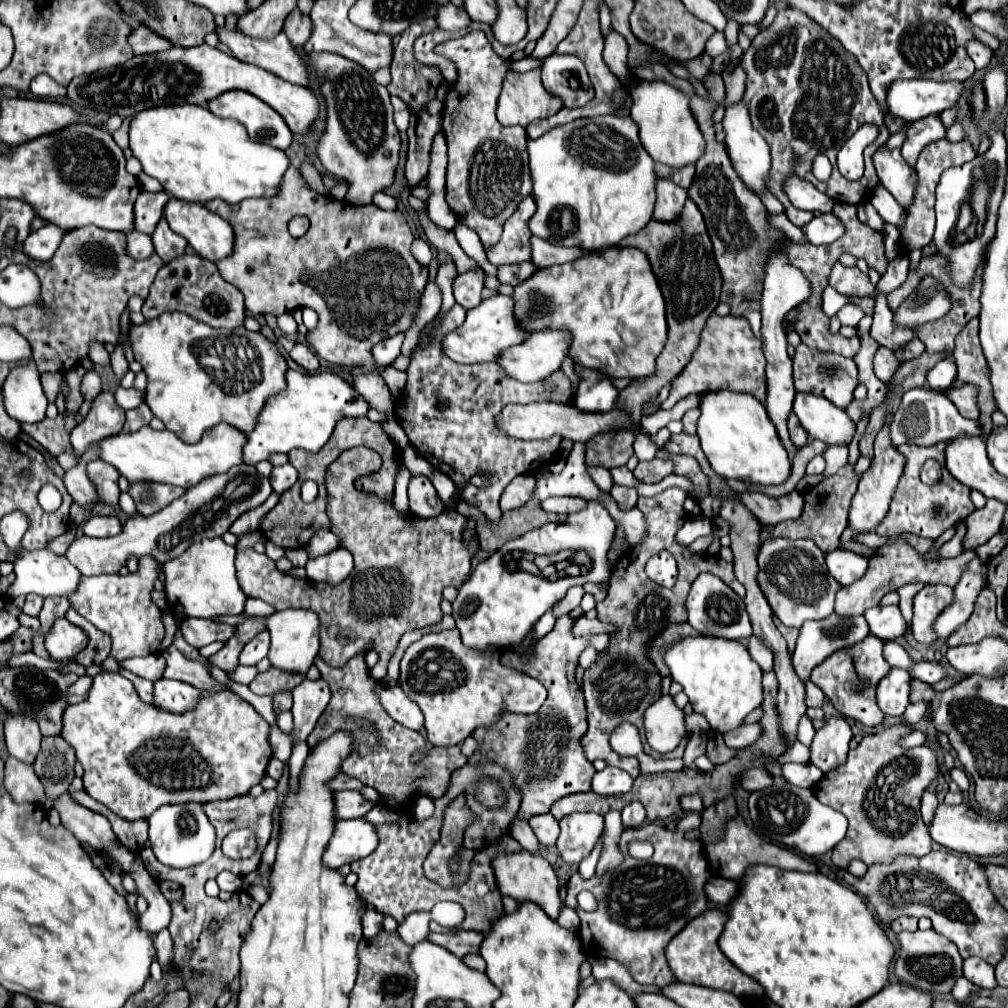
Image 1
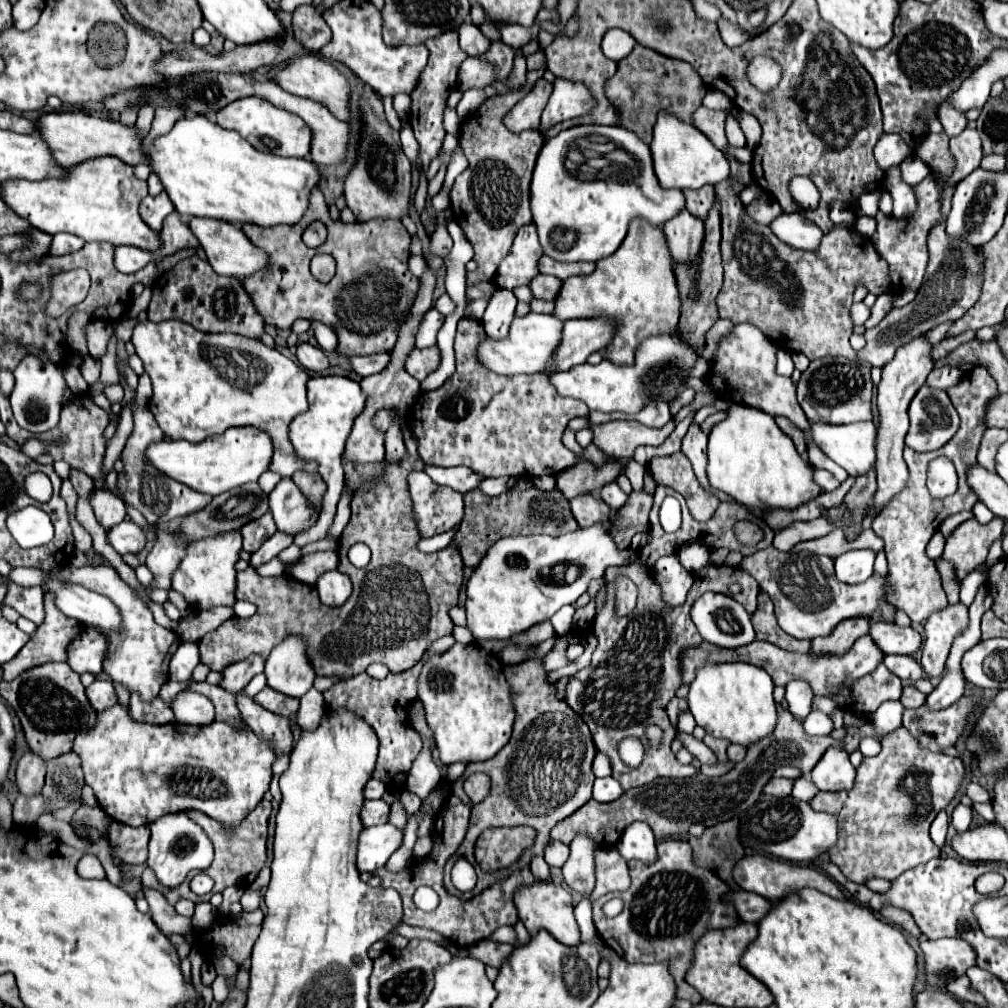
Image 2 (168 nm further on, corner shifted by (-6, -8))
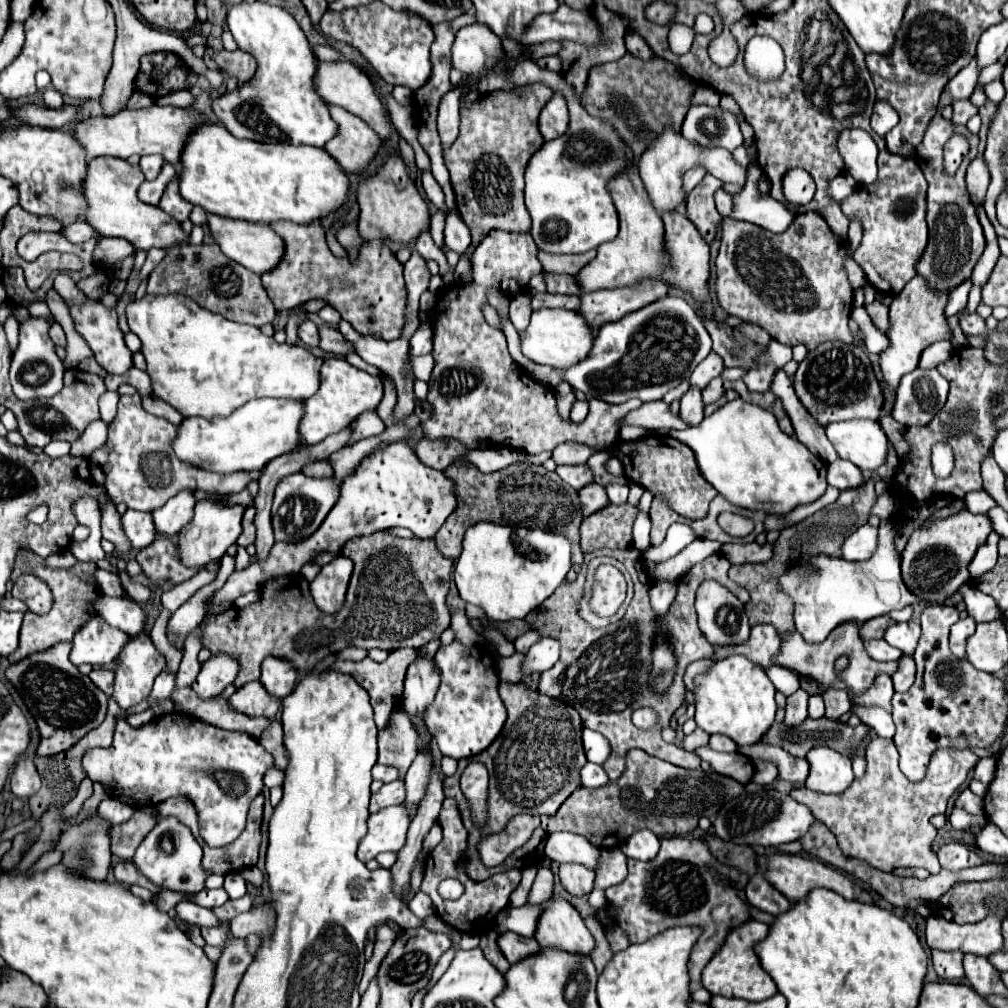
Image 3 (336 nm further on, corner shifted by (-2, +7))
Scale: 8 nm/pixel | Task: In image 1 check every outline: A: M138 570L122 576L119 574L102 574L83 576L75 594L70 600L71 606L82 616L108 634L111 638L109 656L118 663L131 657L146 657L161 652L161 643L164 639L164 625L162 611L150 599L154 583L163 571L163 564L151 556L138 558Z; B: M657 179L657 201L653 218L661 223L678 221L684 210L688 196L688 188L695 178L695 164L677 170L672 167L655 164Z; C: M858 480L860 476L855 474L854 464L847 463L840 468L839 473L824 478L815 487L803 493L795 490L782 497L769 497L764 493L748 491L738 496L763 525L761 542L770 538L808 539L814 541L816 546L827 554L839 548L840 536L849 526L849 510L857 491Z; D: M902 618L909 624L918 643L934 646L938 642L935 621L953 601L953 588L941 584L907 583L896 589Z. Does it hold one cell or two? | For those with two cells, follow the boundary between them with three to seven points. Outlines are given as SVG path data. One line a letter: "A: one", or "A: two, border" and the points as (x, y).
A: one
B: two, border (658, 178), (668, 179), (686, 190)
C: two, border (803, 493), (803, 507), (796, 518), (783, 519), (770, 527), (763, 526)
D: two, border (927, 585), (912, 600), (912, 615), (909, 624)

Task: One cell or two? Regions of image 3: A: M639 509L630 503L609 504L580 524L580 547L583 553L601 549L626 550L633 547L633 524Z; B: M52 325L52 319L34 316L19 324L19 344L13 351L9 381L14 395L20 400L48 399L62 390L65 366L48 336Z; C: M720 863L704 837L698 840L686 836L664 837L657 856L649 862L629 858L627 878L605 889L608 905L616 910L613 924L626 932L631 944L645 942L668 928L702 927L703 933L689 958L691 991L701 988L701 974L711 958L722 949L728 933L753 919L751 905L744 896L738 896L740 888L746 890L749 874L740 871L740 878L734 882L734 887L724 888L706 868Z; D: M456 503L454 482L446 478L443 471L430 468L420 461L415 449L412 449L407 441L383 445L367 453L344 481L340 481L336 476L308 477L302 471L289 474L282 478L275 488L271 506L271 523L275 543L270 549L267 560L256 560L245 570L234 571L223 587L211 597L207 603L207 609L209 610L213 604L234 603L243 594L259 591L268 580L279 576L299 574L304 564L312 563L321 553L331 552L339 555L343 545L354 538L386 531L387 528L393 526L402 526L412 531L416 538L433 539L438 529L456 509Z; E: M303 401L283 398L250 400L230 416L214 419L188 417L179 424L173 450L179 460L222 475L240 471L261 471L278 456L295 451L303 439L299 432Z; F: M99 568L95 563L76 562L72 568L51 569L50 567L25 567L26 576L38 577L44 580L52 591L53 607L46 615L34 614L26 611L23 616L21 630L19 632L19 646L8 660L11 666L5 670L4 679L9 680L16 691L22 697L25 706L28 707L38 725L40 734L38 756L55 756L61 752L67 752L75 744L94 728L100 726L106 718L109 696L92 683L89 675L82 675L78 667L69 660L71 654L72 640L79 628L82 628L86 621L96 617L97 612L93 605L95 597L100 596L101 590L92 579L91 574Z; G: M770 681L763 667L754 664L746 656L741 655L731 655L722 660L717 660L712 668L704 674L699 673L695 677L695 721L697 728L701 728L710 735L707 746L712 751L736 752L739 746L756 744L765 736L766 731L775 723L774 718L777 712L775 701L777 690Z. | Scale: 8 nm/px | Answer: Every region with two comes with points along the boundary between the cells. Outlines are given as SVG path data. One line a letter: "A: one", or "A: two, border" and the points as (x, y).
A: one
B: one
C: one
D: two, border (342, 481), (338, 497), (333, 506), (311, 535), (295, 543), (281, 541), (275, 543)
E: one
F: two, border (70, 641), (58, 642), (44, 651), (31, 653), (16, 663), (11, 664)
G: two, border (710, 735), (722, 733), (727, 735), (738, 746)

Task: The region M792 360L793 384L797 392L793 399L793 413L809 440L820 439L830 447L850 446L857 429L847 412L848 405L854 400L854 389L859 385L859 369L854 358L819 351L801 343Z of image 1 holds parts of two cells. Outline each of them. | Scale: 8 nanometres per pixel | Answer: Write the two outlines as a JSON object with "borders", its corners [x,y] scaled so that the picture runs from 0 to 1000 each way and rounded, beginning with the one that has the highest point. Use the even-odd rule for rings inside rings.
{"borders":[[[[795,340],[790,345],[786,357],[787,381],[790,389],[813,392],[829,404],[840,407],[843,399],[847,397],[847,386],[852,382],[852,366],[847,355],[837,354],[832,350],[813,348]]],[[[791,389],[787,396],[787,410],[804,438],[813,436],[823,443],[843,442],[849,432],[849,420],[842,409],[813,392]]]]}

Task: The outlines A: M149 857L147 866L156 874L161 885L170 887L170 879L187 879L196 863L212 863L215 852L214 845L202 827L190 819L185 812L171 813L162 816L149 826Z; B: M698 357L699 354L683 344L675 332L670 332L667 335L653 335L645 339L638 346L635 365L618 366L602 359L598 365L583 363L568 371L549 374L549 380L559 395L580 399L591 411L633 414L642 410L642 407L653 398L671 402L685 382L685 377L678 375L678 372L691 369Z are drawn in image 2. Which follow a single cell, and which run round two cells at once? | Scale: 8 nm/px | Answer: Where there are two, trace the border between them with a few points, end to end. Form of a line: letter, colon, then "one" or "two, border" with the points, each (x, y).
A: one
B: one

